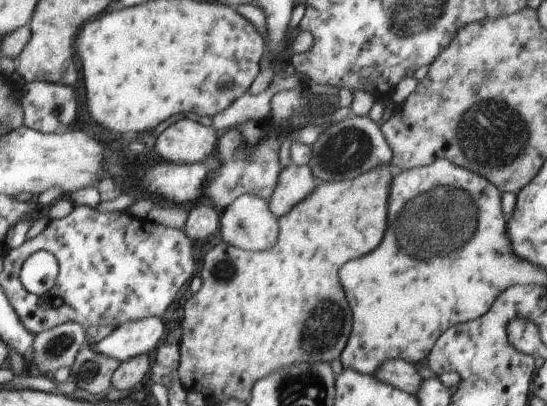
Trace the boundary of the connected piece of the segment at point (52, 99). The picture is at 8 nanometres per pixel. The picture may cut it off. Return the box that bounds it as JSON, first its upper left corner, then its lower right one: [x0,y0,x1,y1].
[20,80,78,134]

